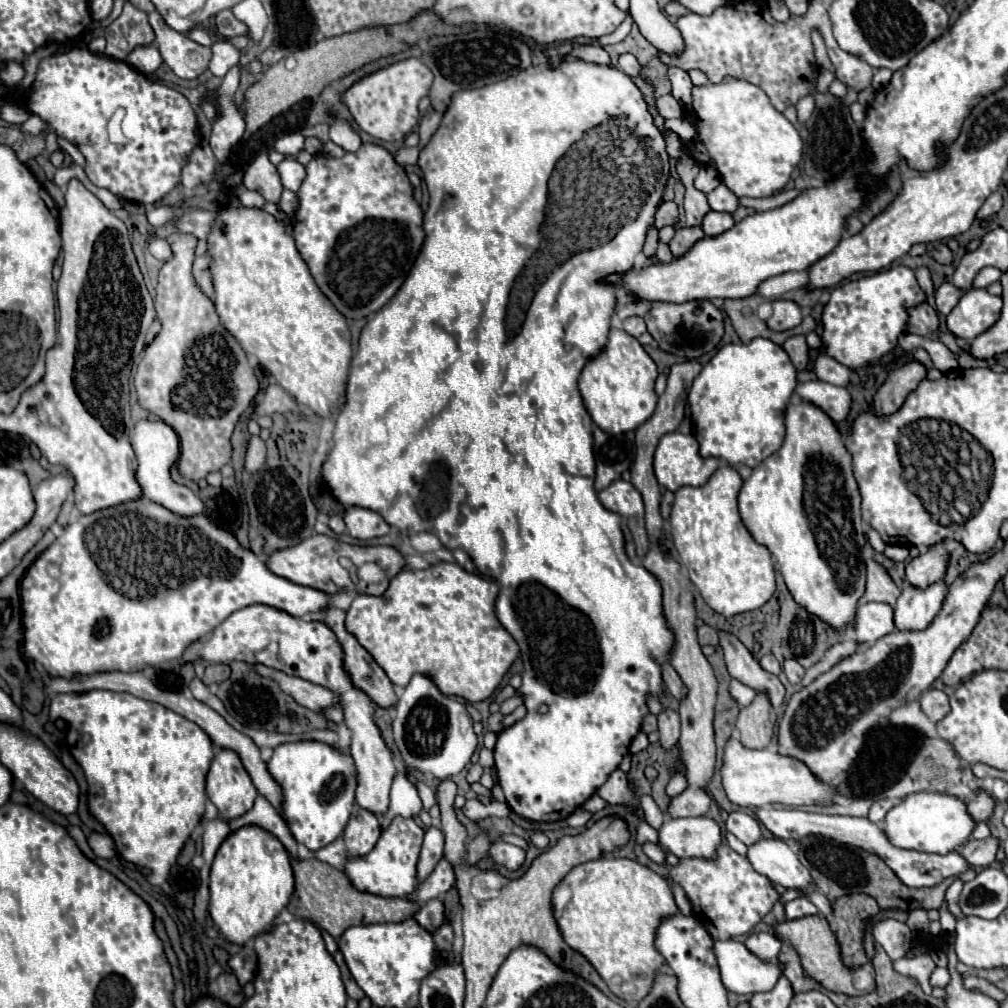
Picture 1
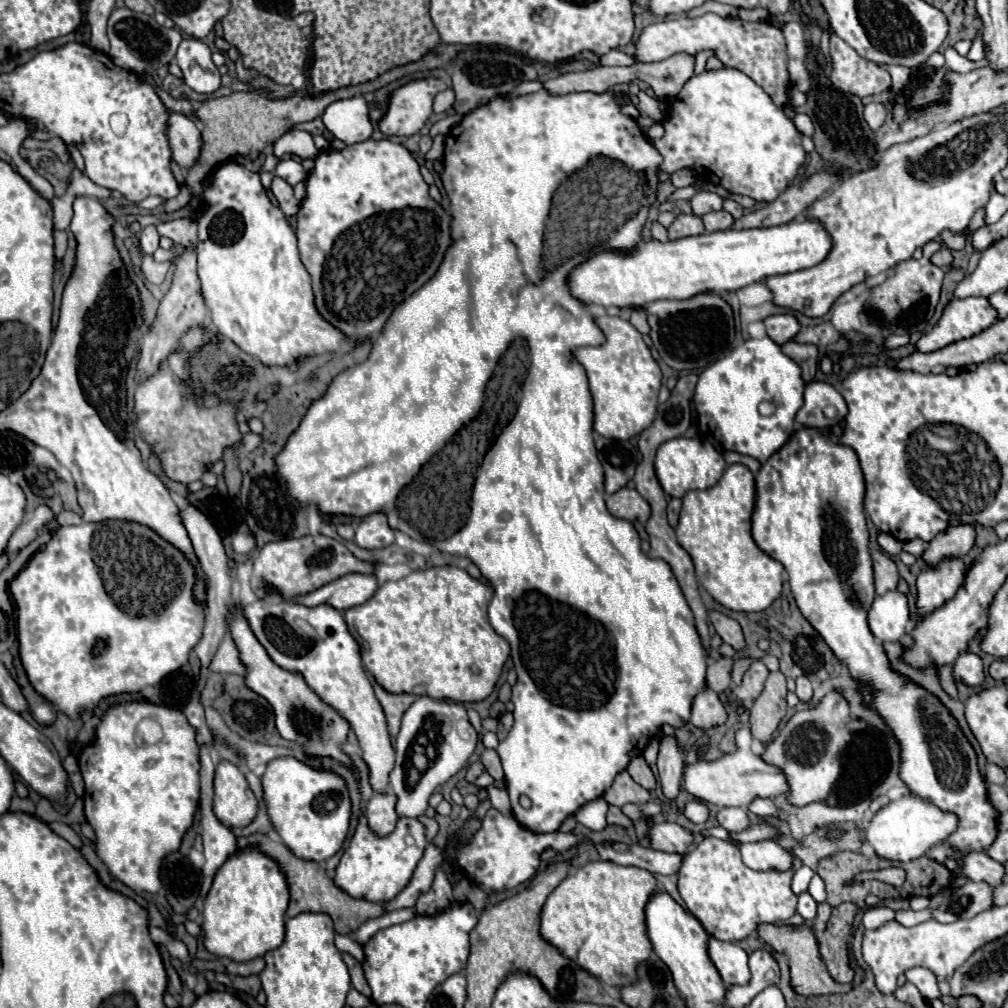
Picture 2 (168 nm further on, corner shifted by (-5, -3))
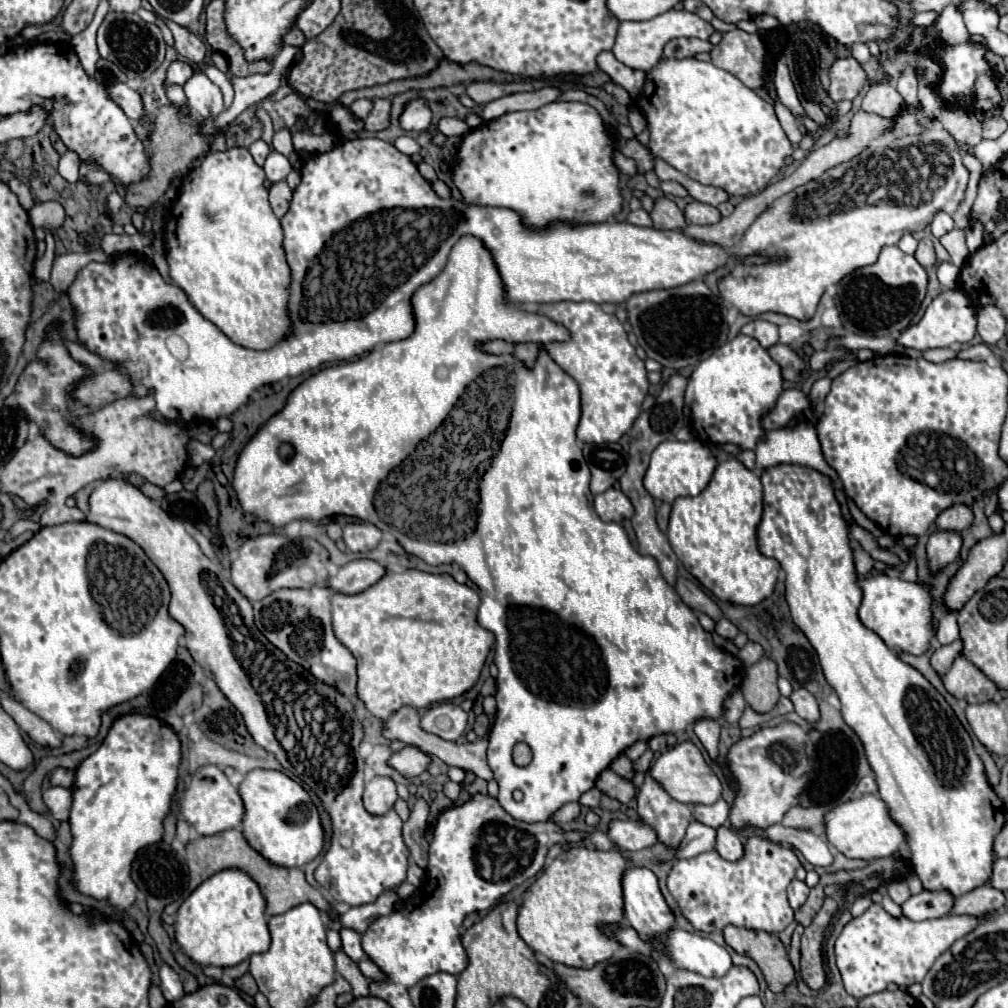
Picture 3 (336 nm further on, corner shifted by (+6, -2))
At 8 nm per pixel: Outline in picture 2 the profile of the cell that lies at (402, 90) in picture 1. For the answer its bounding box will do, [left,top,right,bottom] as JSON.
[380,79,446,137]

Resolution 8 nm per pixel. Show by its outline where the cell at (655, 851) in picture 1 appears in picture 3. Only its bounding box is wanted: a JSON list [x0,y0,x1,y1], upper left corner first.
[667,836,799,934]

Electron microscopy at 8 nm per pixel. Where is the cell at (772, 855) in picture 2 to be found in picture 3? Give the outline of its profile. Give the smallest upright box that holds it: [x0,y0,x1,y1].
[717,826,745,862]

